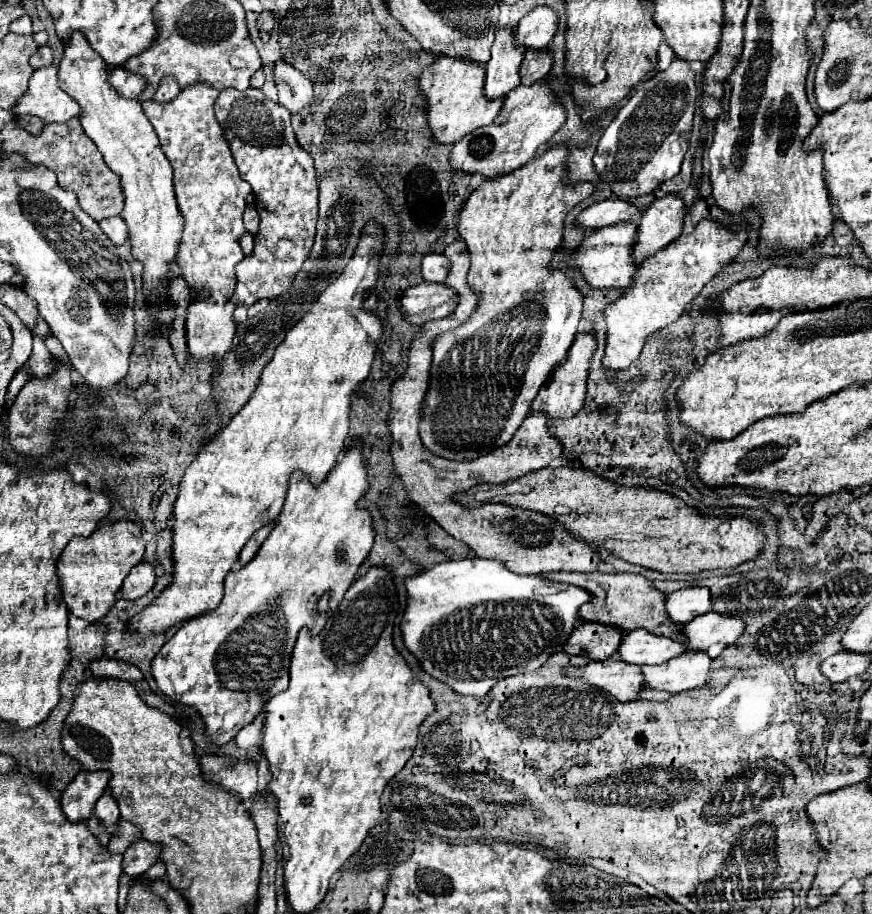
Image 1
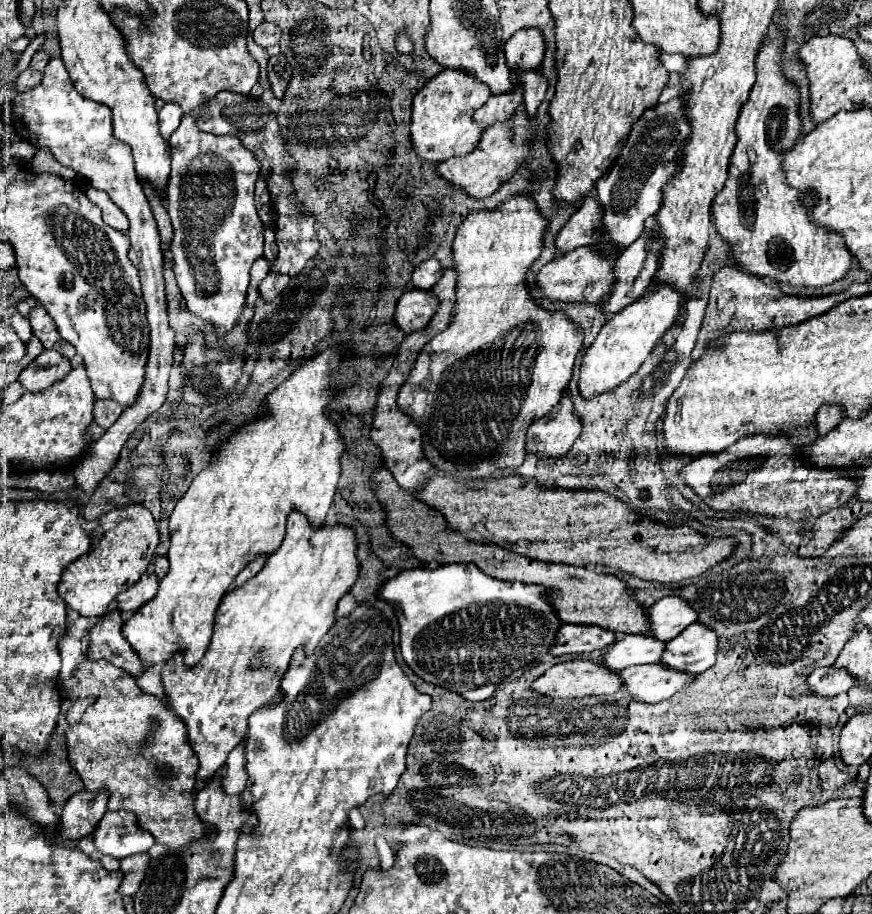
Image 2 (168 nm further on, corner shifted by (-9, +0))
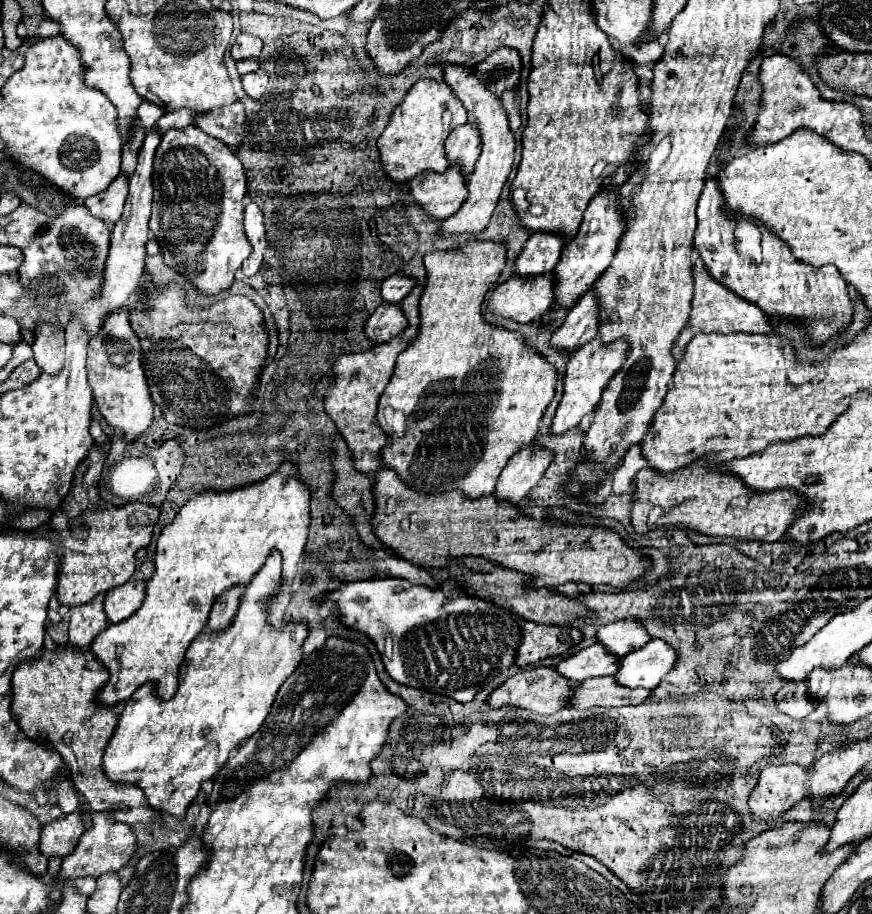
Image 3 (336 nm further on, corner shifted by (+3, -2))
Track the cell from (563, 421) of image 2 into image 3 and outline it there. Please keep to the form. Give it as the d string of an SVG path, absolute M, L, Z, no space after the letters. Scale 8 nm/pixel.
M537 444L523 448L509 460L505 470L501 472L493 496L499 502L517 504L539 482L551 462L553 452L547 452Z

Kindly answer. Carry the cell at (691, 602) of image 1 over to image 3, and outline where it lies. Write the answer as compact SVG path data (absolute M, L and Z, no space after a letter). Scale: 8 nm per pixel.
M621 620L607 626L599 626L595 638L597 644L601 644L607 652L615 656L625 656L627 652L641 648L651 640L647 630L637 620Z

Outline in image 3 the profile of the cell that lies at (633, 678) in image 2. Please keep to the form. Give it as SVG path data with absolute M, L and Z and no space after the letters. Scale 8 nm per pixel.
M611 676L591 678L577 684L569 696L569 706L577 710L587 710L591 706L617 708L617 706L639 706L647 698L645 688L623 688L615 684Z

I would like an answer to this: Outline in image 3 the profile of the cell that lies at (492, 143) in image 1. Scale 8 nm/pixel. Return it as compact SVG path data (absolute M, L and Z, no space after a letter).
M447 168L443 174L423 172L409 182L409 194L423 208L429 220L445 220L453 216L467 200L465 180L459 168Z

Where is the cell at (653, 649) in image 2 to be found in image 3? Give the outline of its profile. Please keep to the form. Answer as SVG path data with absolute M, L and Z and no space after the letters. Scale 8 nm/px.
M599 644L587 646L567 658L563 658L557 666L553 666L571 686L595 678L595 676L613 676L617 670L617 656L607 654Z

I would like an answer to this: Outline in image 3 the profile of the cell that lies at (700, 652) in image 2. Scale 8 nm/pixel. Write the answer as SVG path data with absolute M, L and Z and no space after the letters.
M649 640L643 648L619 658L615 682L625 688L655 688L675 666L675 650L663 640Z

